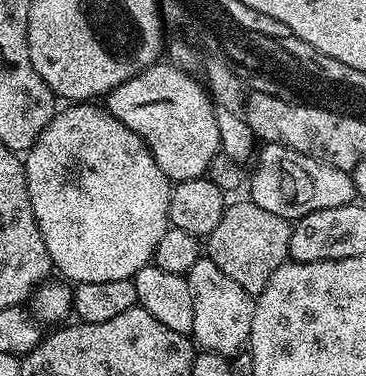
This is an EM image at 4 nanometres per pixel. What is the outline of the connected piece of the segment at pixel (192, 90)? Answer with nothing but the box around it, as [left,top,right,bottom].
[105,60,220,183]

